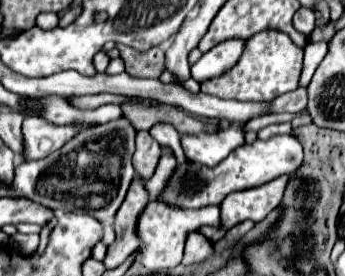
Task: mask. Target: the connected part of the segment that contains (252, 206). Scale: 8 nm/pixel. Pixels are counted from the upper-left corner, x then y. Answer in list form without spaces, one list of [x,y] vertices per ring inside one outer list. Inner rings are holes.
[[[297,171],[293,173],[287,173],[287,175],[281,175],[265,185],[259,185],[259,187],[253,187],[253,189],[245,189],[245,191],[235,191],[235,193],[229,193],[223,203],[221,203],[221,217],[223,217],[223,231],[221,229],[215,229],[215,227],[201,227],[199,231],[211,241],[219,241],[233,225],[237,225],[239,221],[245,221],[245,219],[251,219],[255,223],[263,221],[267,217],[269,211],[273,211],[275,205],[281,203],[283,195],[285,195],[285,187],[287,183],[291,181],[291,177],[295,175]]]

